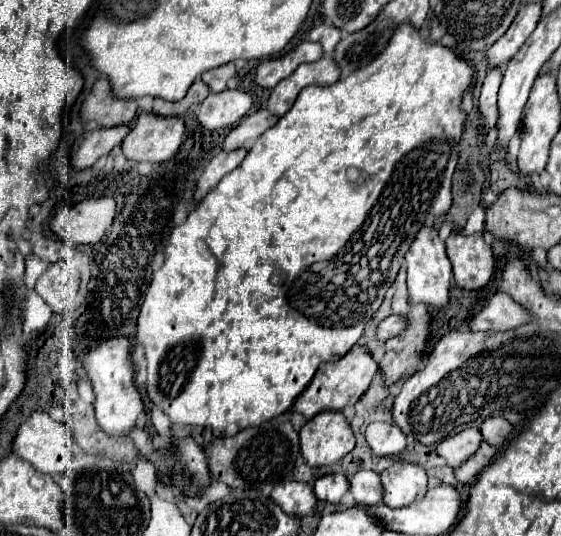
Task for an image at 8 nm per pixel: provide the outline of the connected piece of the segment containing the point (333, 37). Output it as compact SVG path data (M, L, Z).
M321 24L321 26L315 26L315 28L309 32L309 38L311 38L313 42L321 42L325 54L333 54L337 42L341 40L341 30L335 28L333 24Z

